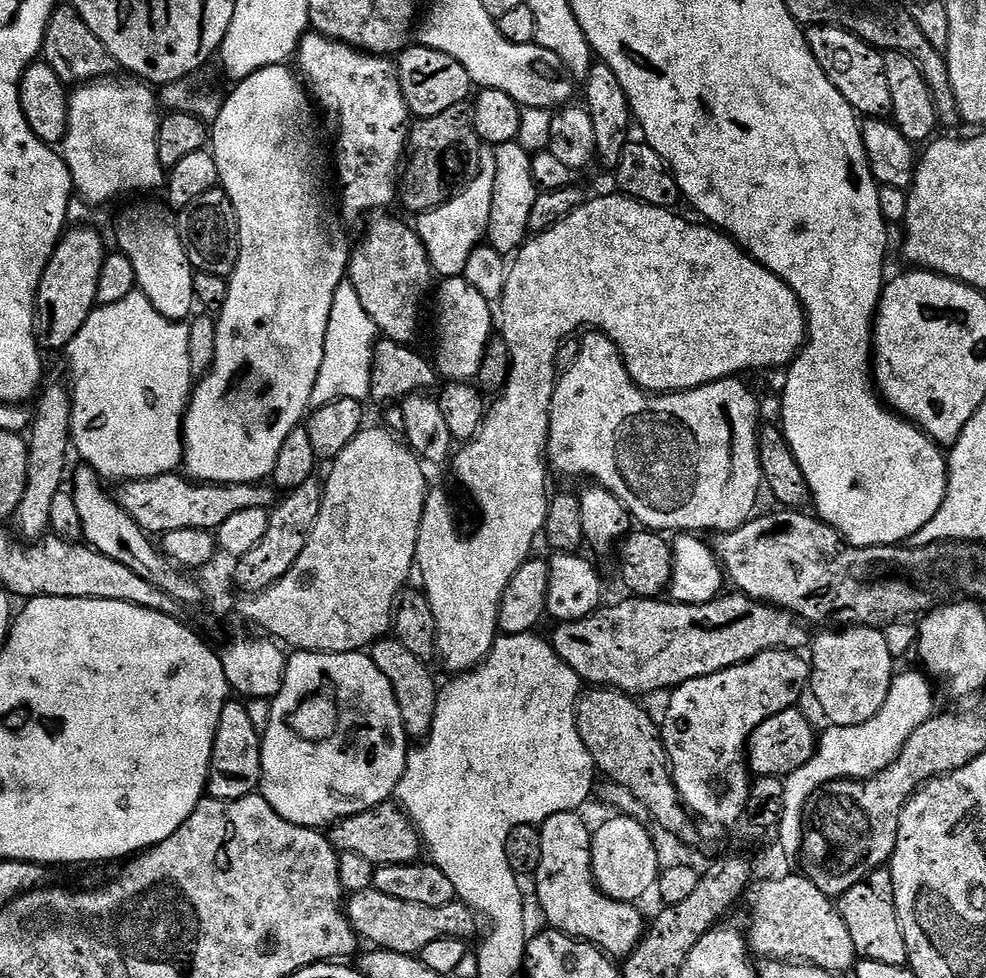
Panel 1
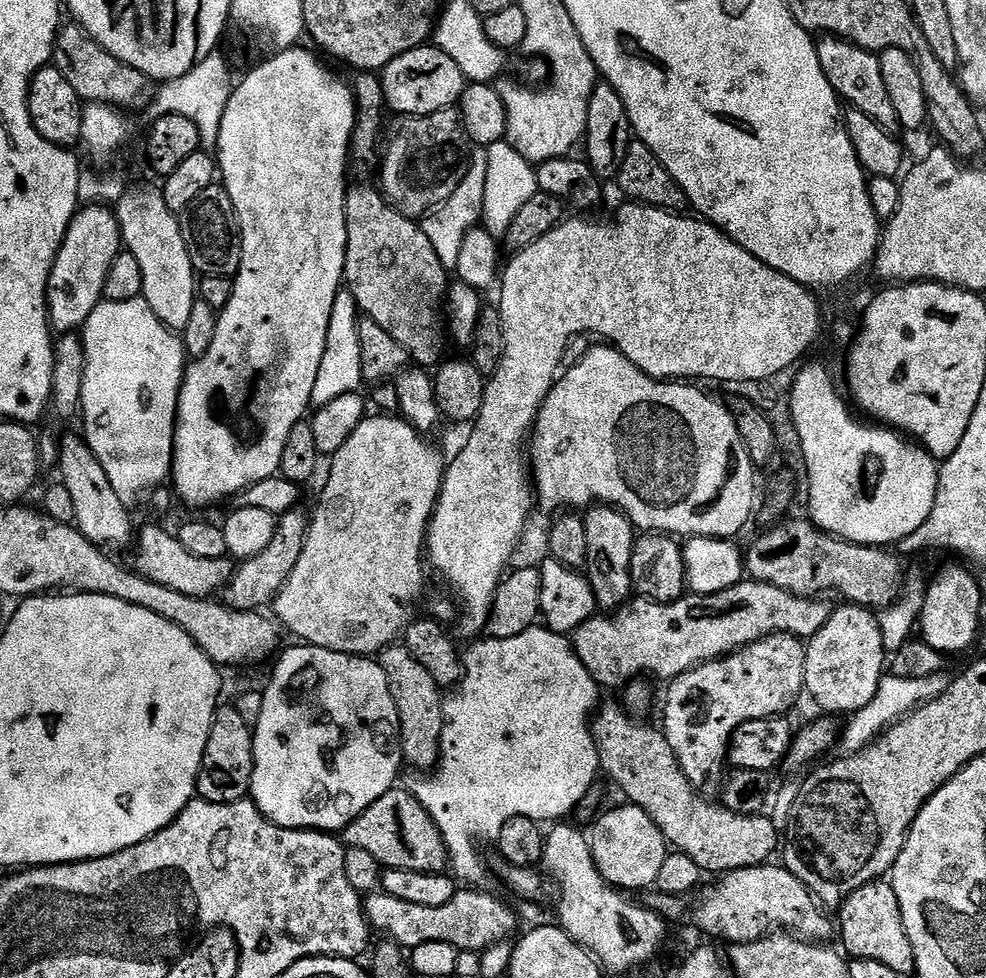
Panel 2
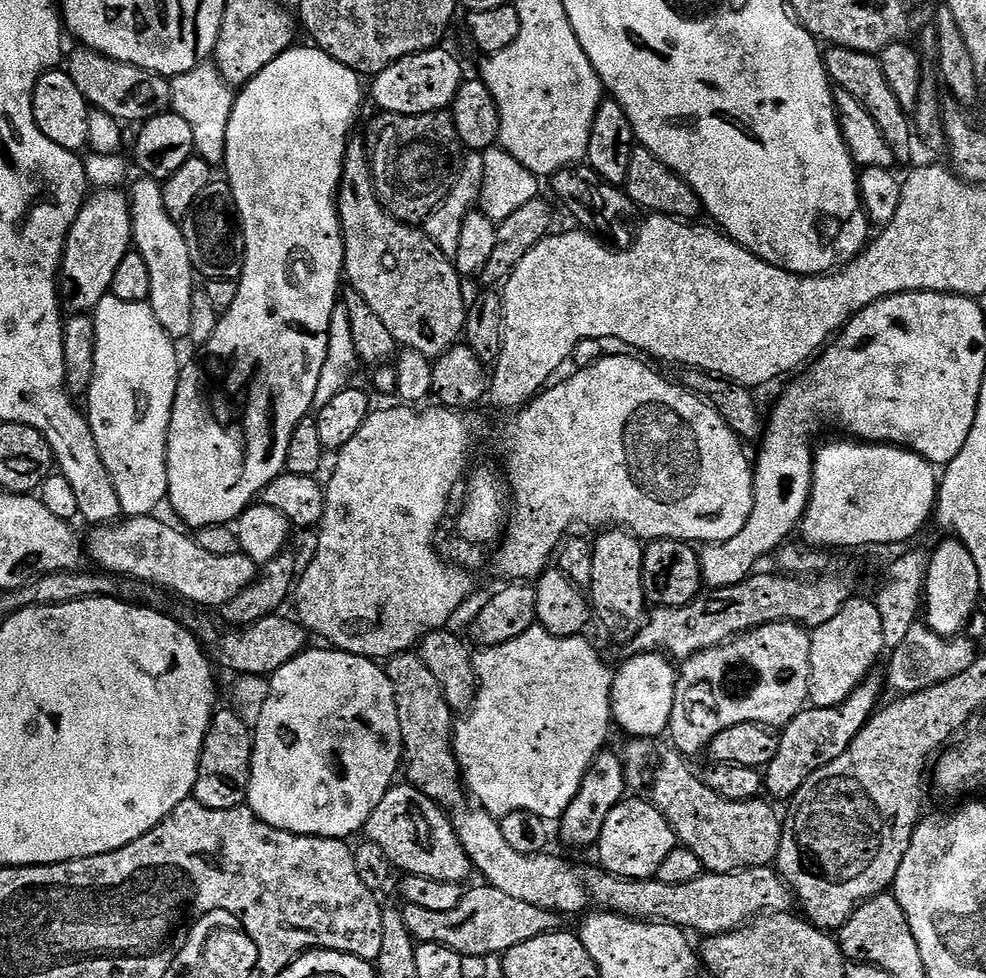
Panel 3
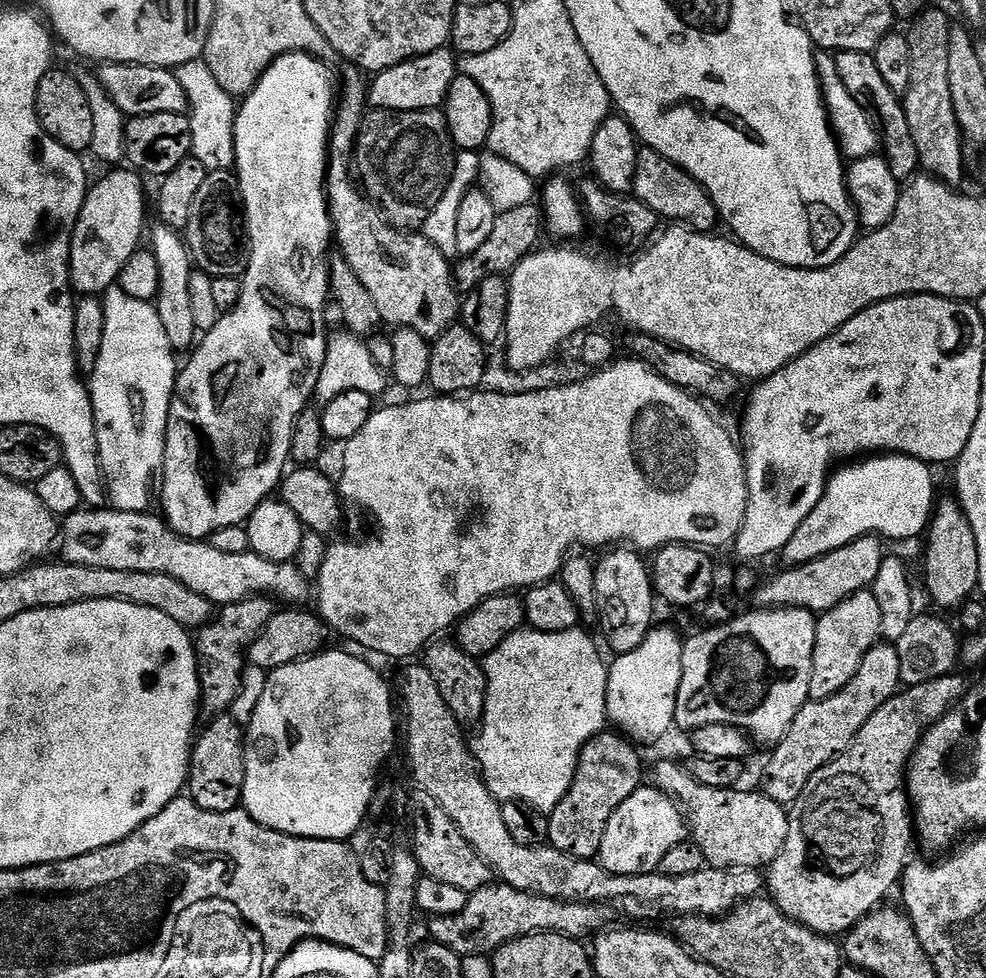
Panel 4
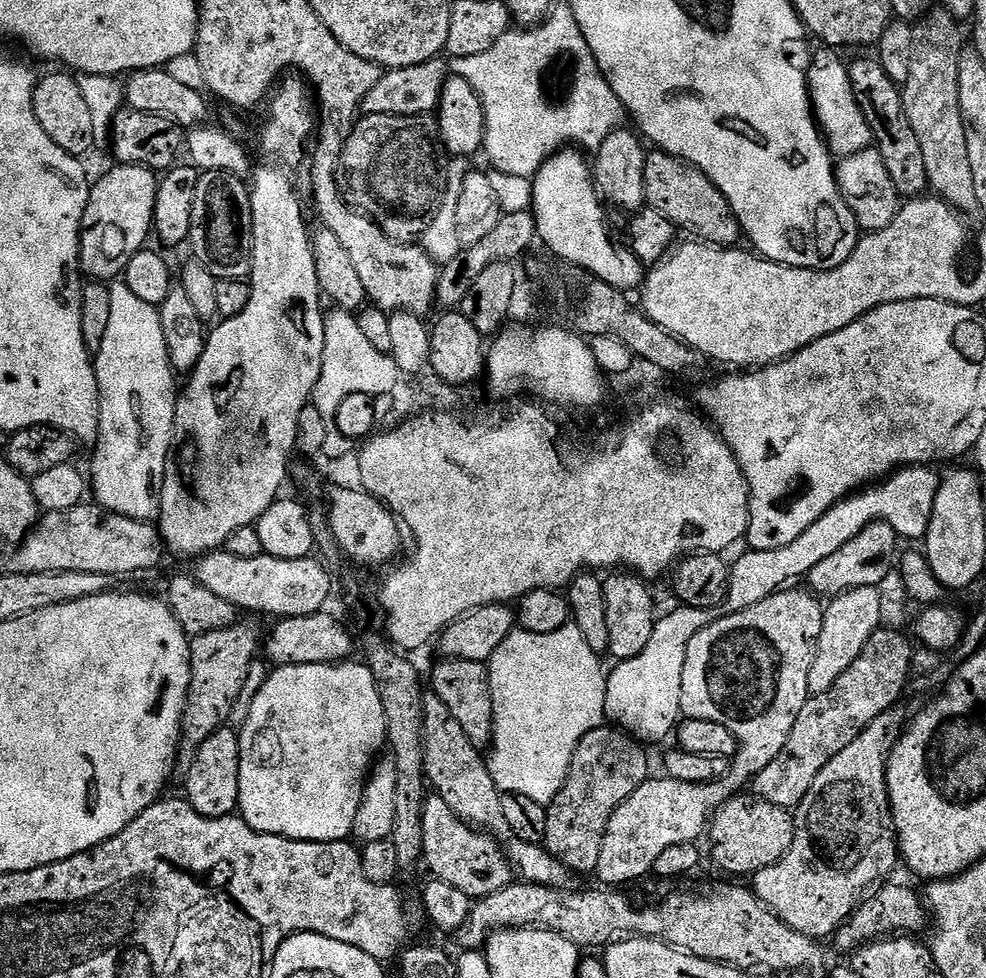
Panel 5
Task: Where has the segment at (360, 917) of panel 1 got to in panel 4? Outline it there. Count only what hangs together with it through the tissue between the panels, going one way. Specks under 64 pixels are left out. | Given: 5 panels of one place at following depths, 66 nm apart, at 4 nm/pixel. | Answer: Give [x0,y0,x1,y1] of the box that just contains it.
[427,882,610,956]

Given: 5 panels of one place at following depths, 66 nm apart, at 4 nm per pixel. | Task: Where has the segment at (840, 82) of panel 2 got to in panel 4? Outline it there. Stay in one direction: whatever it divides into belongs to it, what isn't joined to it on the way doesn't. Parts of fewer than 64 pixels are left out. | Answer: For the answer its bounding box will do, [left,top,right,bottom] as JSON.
[835,50,922,182]

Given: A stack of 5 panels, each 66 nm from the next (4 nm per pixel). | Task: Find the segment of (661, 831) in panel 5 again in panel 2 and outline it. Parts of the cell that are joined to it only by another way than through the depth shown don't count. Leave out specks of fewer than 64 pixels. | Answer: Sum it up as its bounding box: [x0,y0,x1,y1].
[590,632,806,889]

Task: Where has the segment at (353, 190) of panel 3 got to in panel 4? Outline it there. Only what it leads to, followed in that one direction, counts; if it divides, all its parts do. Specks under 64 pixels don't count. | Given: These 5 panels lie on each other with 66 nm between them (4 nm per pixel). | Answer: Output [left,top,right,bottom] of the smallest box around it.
[326,66,462,340]

